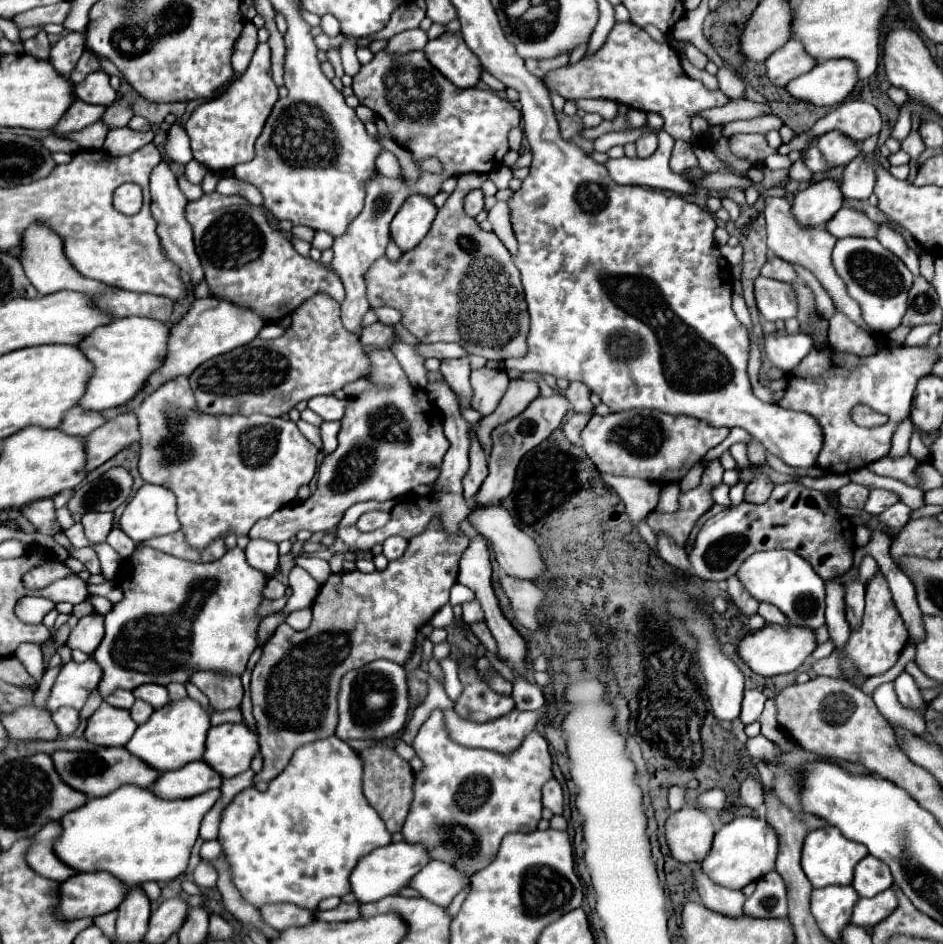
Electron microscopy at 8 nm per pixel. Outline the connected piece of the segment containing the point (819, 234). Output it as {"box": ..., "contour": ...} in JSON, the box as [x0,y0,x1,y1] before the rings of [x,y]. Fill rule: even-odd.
{"box":[764,197,872,333],"contour":[[[768,197],[766,199],[766,209],[764,209],[764,215],[766,215],[766,225],[768,225],[768,255],[774,255],[784,259],[784,261],[790,261],[790,263],[800,263],[804,265],[806,269],[810,269],[818,281],[822,283],[822,287],[828,291],[828,295],[832,297],[834,305],[846,313],[858,327],[866,329],[868,333],[872,333],[866,325],[864,325],[864,319],[860,315],[860,307],[856,305],[856,301],[852,301],[852,297],[848,297],[846,289],[844,289],[844,281],[840,281],[834,265],[832,265],[832,249],[834,249],[834,243],[836,243],[836,237],[832,237],[826,229],[820,229],[820,227],[808,227],[808,225],[800,225],[796,221],[796,217],[792,215],[790,211],[790,201],[786,201],[784,197]]]}

